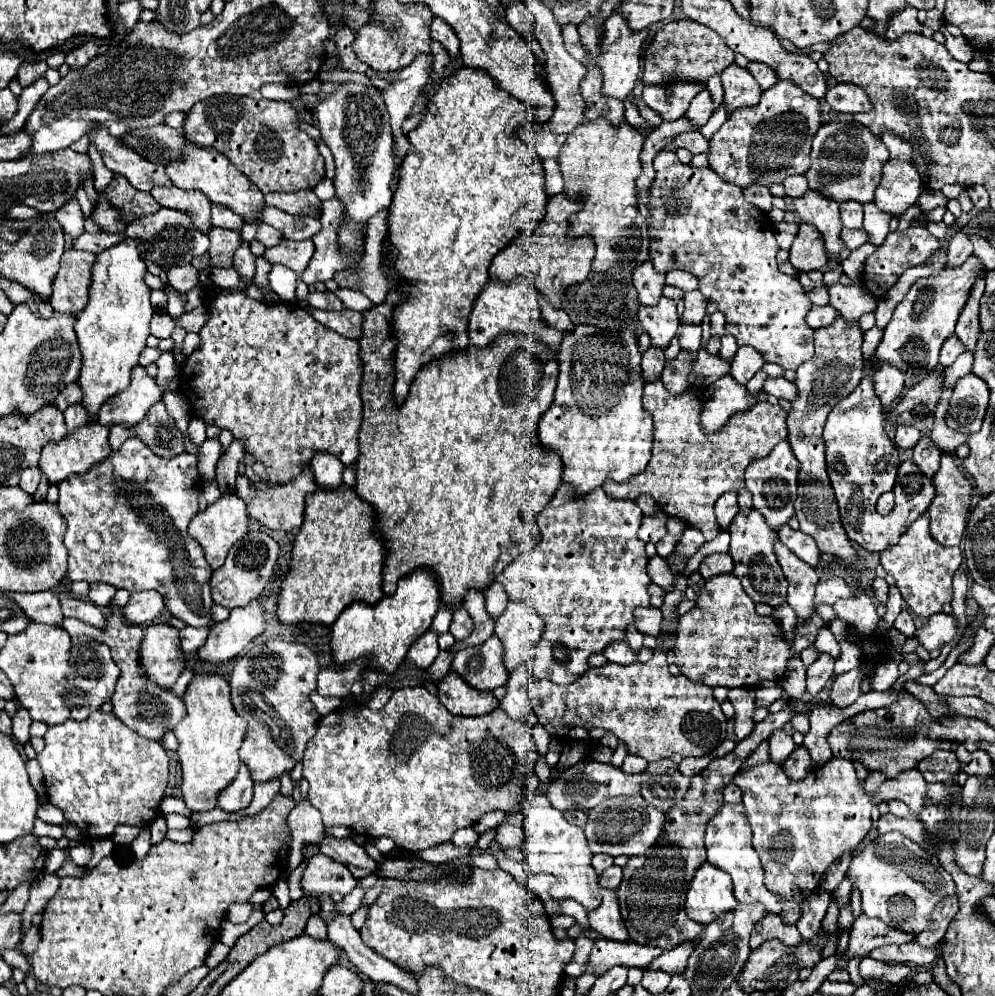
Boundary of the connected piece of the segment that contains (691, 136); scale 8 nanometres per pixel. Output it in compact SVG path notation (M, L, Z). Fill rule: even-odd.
M690 131L679 134L674 143L677 147L686 148L693 155L708 152L708 140L699 131Z

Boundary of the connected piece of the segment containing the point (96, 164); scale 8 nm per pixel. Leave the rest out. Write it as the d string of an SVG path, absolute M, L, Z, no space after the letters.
M93 144L89 145L88 156L92 161L95 179L94 179L94 187L95 190L103 190L114 178L114 173L106 168L102 157L99 152L96 150Z

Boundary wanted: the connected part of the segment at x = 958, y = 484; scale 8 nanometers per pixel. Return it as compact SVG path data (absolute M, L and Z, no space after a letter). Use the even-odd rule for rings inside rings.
M942 452L940 470L934 474L932 482L936 486L936 498L932 500L932 506L928 508L932 536L938 538L938 542L942 546L958 546L962 542L962 536L964 536L966 516L970 512L970 504L972 504L972 496L974 496L974 486L972 486L970 478L962 472L962 468L956 464L956 456L948 454L948 452Z

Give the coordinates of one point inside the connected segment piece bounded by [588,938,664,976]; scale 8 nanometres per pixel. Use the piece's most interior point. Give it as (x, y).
(606, 953)

